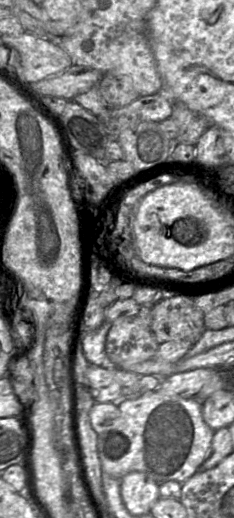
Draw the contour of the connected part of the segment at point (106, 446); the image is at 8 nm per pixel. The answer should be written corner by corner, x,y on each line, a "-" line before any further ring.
155,390
137,398
121,399
118,401
118,408
119,417
97,438
98,457
105,474
121,480
128,473
143,472
161,485
167,481
183,484
200,470
215,432
204,421
203,403
197,397
169,396

